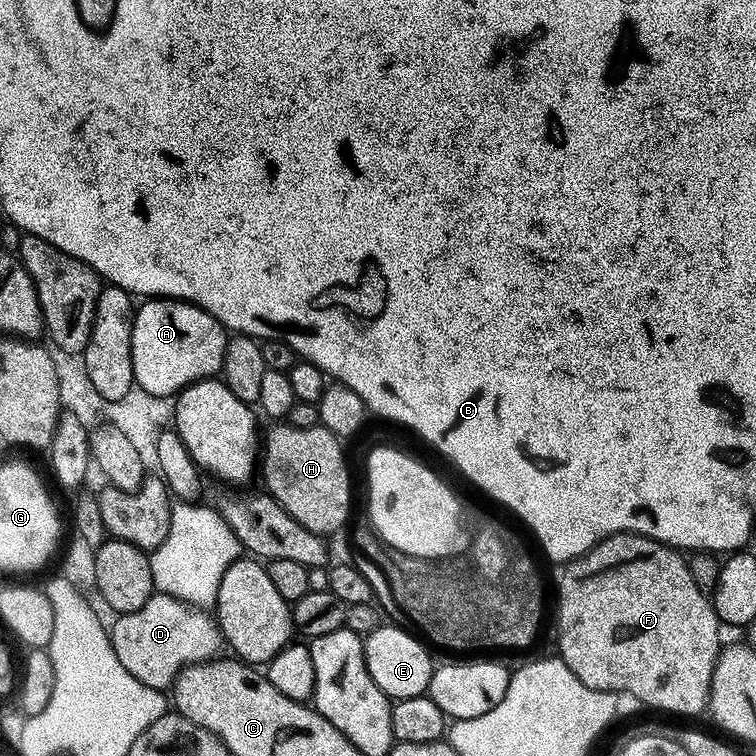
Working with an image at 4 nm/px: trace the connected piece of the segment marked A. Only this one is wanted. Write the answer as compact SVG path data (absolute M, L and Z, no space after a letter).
M148 298L132 318L132 365L135 385L146 393L175 397L194 382L215 377L223 369L230 339L223 324L196 304L184 300Z

